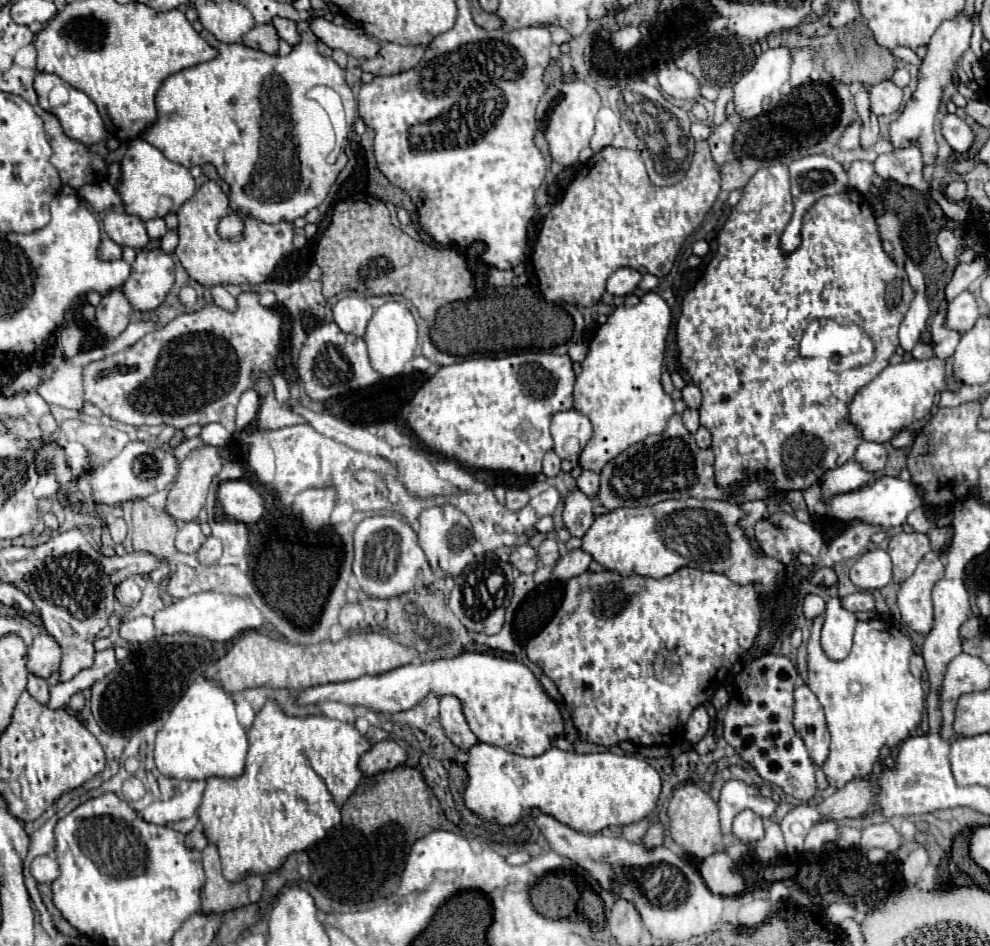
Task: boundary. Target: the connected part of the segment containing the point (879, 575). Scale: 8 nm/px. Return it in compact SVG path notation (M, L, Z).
M870 549L850 569L850 579L858 589L874 591L892 581L892 559L884 549Z

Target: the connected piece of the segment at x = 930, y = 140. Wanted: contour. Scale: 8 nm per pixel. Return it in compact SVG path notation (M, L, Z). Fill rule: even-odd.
M958 13L954 19L944 21L936 33L932 35L928 43L928 55L924 57L924 63L920 67L920 79L918 79L918 89L914 91L912 99L906 103L902 115L890 125L890 141L896 149L906 147L906 145L918 145L924 155L924 163L930 165L934 163L936 155L936 139L934 139L934 117L940 107L940 95L942 89L952 81L952 75L956 71L956 63L960 55L970 47L970 37L972 37L972 21L968 15Z

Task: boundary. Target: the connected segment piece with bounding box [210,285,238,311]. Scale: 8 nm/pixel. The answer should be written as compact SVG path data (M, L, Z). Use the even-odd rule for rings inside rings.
M218 285L218 287L214 287L210 293L212 293L212 299L214 299L214 303L216 303L218 307L222 307L224 311L236 311L236 307L238 307L238 305L236 305L236 299L234 299L224 287Z

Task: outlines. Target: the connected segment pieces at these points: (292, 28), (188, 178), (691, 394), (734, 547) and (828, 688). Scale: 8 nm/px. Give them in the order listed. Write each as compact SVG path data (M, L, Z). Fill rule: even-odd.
M274 17L274 19L272 19L272 25L274 25L274 29L278 31L278 37L284 39L288 45L294 47L294 45L300 41L300 35L298 35L298 31L296 31L296 23L294 23L294 21L284 19L284 17Z
M140 137L128 143L126 155L120 165L122 165L122 183L118 185L118 193L124 199L124 211L134 213L144 221L164 217L170 211L176 213L178 207L184 201L188 201L196 191L194 177L186 167L168 161L160 149L152 147Z
M688 383L688 385L682 389L682 399L684 399L684 403L686 403L690 409L698 409L700 403L702 403L702 391L700 391L694 383Z
M672 499L662 501L658 505L648 507L622 507L610 513L604 513L594 519L592 527L582 537L582 549L586 549L604 569L618 571L622 575L638 573L652 579L662 579L666 575L676 573L682 567L696 567L700 571L714 571L726 575L736 585L754 585L760 597L770 597L778 585L782 585L786 567L776 561L770 555L764 555L760 545L752 545L746 531L740 527L740 519L744 519L746 513L742 507L726 503L726 501L714 501L714 499ZM716 561L724 561L728 569L712 569Z
M816 617L808 641L808 687L824 707L830 739L830 755L822 765L828 785L844 787L852 779L868 779L882 747L896 749L920 727L924 719L924 689L910 673L912 641L894 623L884 619L858 621L854 645L844 661L830 661L820 647L824 617Z

